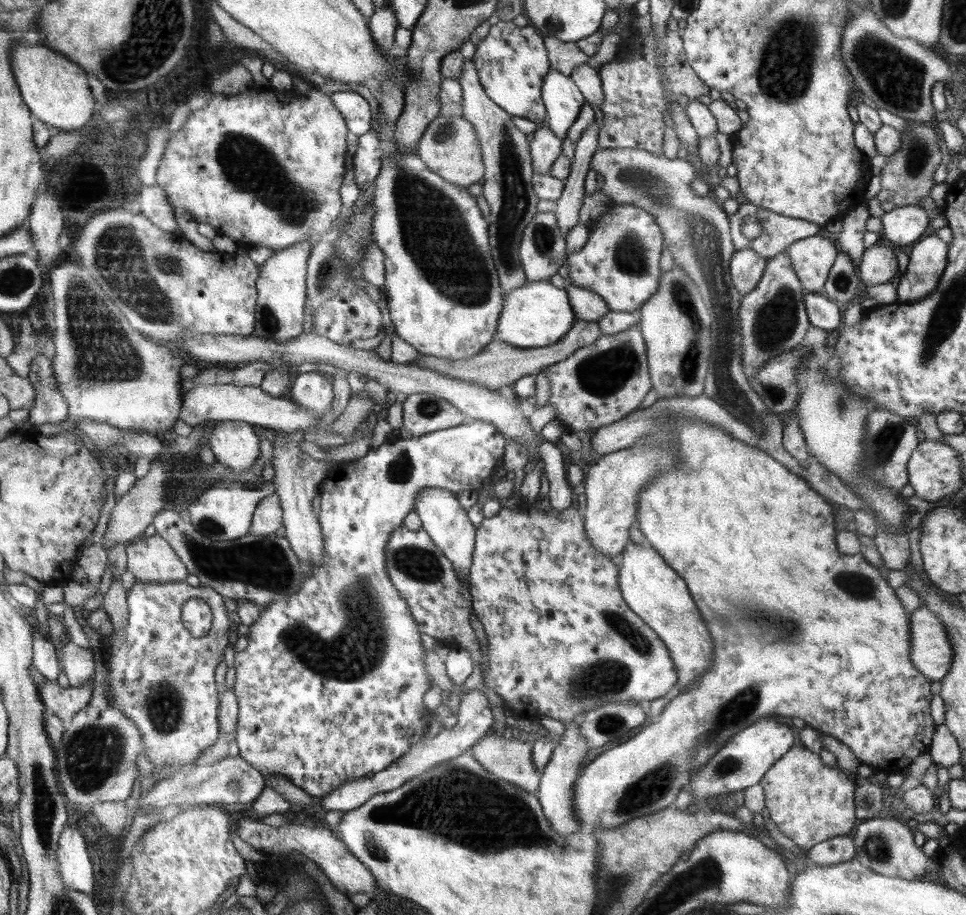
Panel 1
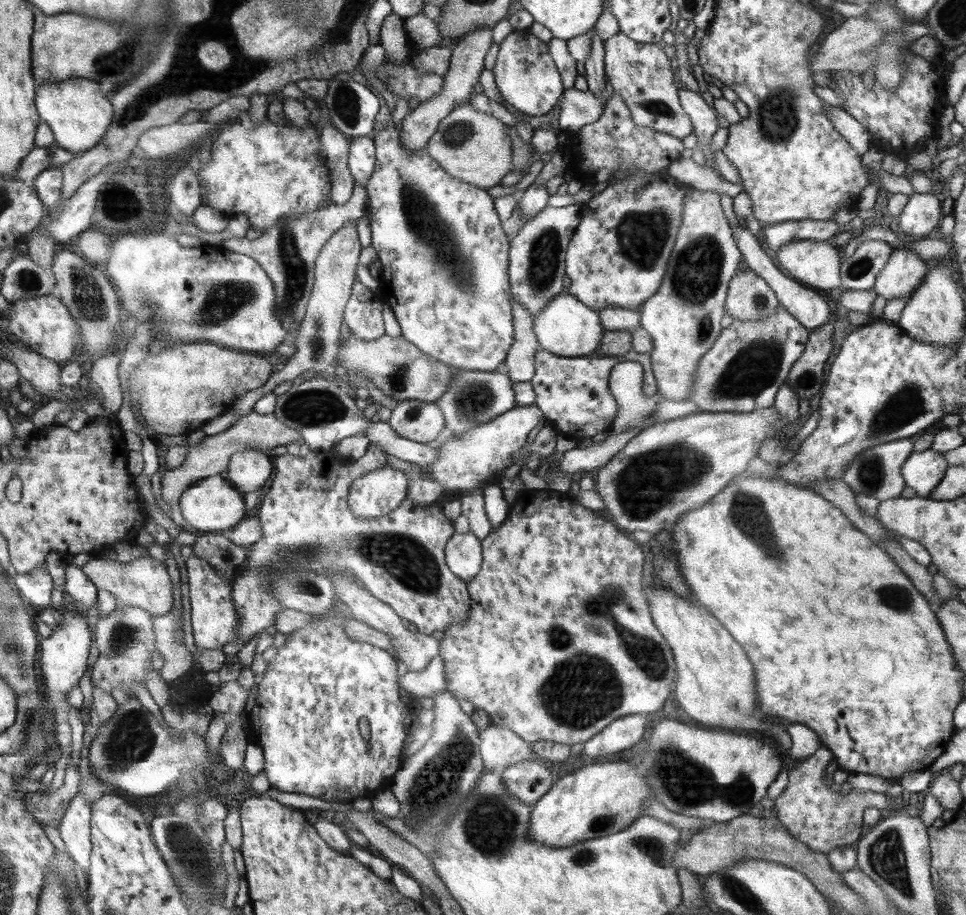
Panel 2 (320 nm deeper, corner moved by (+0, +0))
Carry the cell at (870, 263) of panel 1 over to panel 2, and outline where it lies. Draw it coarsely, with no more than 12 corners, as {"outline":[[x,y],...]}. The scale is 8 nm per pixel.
{"outline":[[893,249],[873,290],[910,297],[928,275],[910,249]]}

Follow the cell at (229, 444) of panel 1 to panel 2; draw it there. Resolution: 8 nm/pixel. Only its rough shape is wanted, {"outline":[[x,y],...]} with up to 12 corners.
{"outline":[[235,452],[227,480],[242,494],[272,474],[270,453]]}

